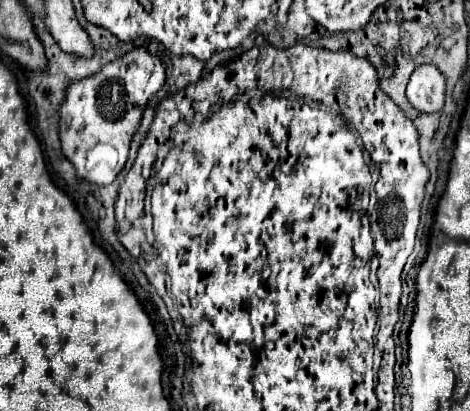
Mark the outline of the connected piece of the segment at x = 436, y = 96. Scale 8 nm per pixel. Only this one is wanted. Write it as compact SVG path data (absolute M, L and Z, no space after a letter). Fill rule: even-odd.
M432 64L418 66L406 86L406 96L420 112L438 112L444 106L444 76Z

